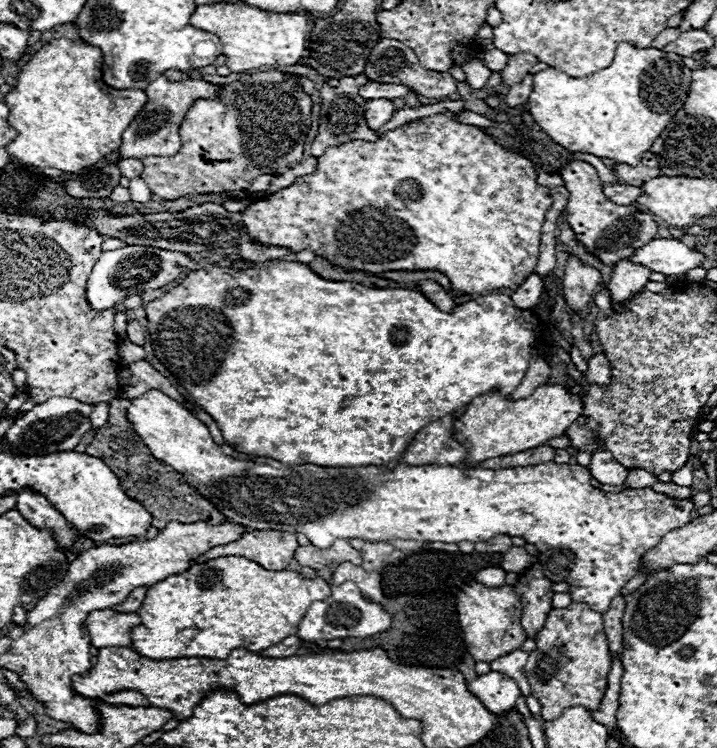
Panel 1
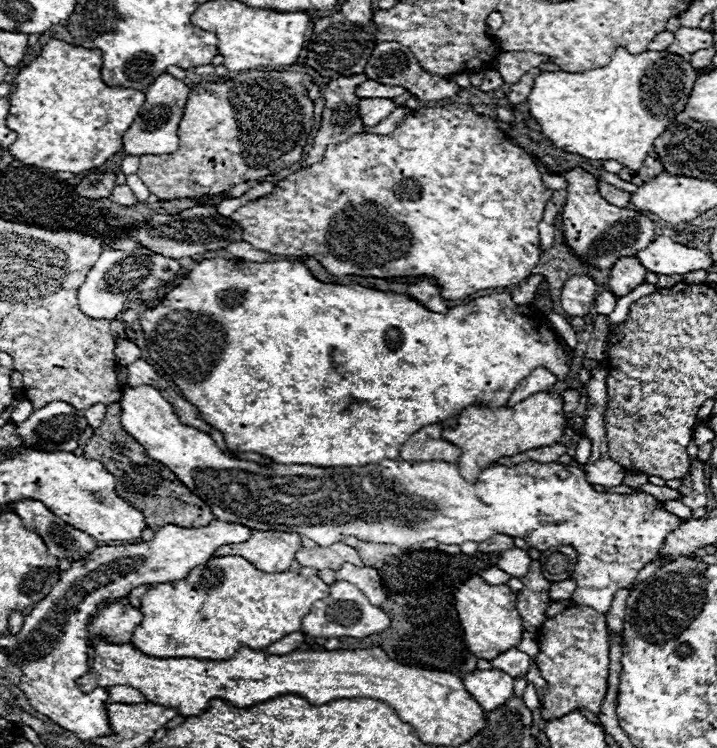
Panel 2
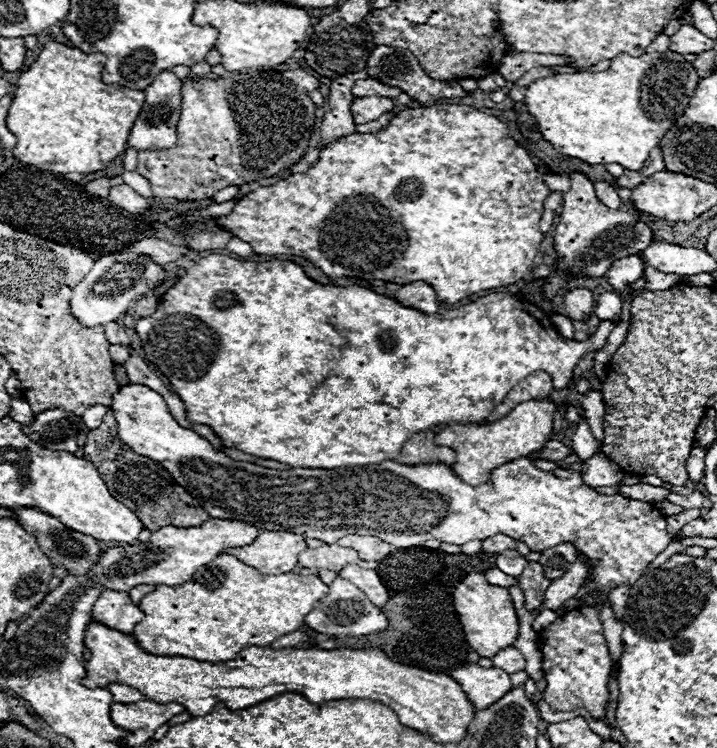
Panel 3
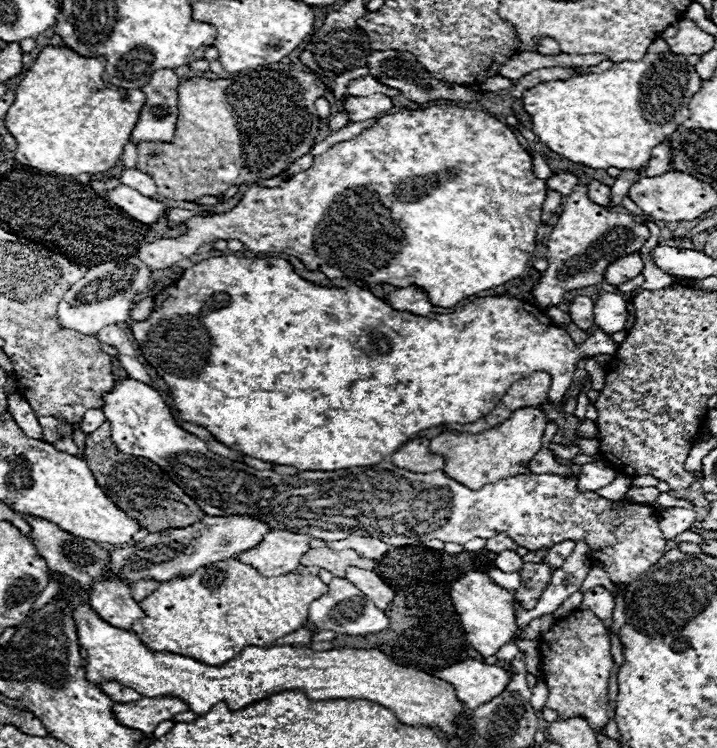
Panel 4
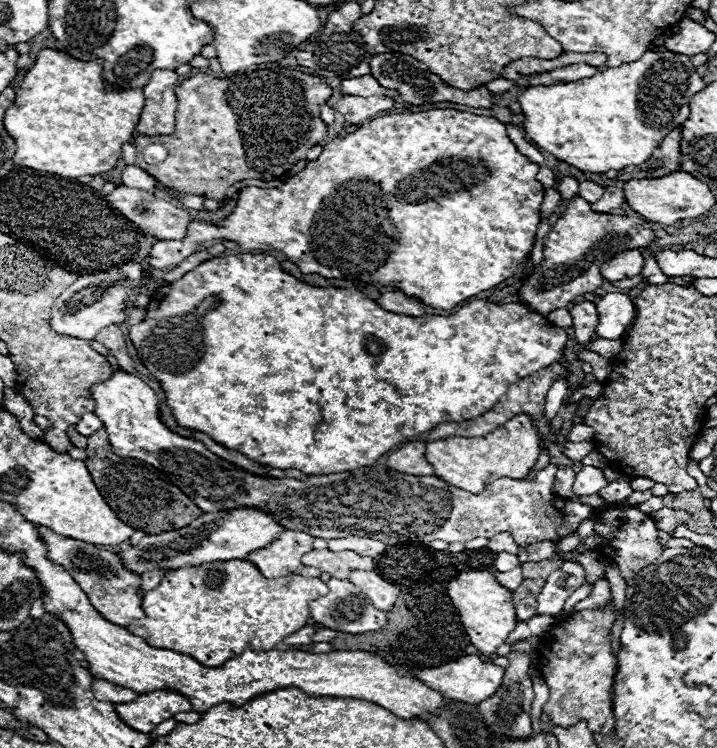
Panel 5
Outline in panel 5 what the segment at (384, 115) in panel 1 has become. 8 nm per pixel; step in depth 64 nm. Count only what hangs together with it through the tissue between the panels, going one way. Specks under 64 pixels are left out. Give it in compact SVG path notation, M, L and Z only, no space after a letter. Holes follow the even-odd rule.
M344 96L334 104L334 110L338 110L350 124L372 120L378 112L386 112L390 108L394 108L394 100L388 96Z

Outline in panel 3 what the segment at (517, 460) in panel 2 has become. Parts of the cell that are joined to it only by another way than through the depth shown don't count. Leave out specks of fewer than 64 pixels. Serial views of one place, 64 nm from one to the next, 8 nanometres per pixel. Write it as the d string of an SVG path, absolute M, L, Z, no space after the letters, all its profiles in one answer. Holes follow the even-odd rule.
M550 440L550 442L546 444L546 448L542 448L540 452L532 452L528 458L532 458L532 460L542 458L542 460L560 462L560 460L564 460L568 454L570 454L570 448L568 448L568 446L564 446L564 444L558 442L558 440Z

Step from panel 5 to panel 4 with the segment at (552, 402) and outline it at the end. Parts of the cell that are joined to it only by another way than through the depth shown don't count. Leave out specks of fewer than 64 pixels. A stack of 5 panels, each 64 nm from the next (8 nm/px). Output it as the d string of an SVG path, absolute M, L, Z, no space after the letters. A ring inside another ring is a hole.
M212 256L188 268L176 284L168 286L164 292L156 296L156 306L154 306L152 316L148 320L132 324L132 334L146 362L168 384L174 396L174 402L180 410L180 416L184 420L208 428L214 434L214 438L218 438L220 442L224 442L228 448L236 452L242 452L246 456L252 456L264 462L294 466L298 470L340 470L340 468L352 468L352 466L374 466L382 462L382 458L392 456L402 444L412 440L422 430L428 430L440 424L468 424L468 422L476 422L484 418L502 400L506 390L516 380L526 378L536 370L548 372L552 376L552 388L550 388L548 400L558 402L566 394L572 382L572 376L574 376L576 362L580 358L594 356L594 354L614 354L618 348L616 342L608 334L604 334L604 330L600 328L596 328L588 336L586 342L574 344L568 332L558 328L534 304L516 300L510 296L478 298L452 314L416 316L410 312L394 310L386 300L376 298L370 290L364 290L360 286L350 286L350 288L316 286L304 280L302 276L298 276L288 260L236 258L236 256Z

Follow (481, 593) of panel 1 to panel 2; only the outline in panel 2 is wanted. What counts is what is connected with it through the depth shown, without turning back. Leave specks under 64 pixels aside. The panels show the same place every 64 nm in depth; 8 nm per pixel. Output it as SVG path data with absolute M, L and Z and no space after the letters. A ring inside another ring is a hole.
M472 576L458 588L454 596L466 646L476 658L494 660L498 654L516 648L520 644L524 628L516 608L518 598L508 586L488 586L480 576Z

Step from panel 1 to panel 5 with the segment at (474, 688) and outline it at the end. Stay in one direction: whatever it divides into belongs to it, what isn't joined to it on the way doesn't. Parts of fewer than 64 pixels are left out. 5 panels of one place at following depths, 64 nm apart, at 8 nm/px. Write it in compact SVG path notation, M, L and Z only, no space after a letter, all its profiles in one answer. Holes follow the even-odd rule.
M464 656L456 662L448 662L448 664L438 666L438 668L408 670L408 672L414 674L416 678L420 678L422 682L426 682L430 688L440 690L448 698L468 702L468 704L480 704L484 698L490 698L492 694L496 694L496 690L502 684L502 678L504 678L504 668L490 664L490 662L482 662L478 656Z

